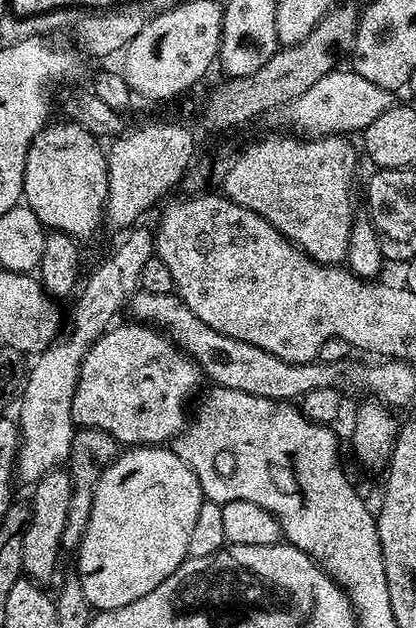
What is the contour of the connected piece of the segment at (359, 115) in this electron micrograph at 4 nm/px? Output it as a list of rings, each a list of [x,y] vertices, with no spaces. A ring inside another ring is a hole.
[[[334,69],[328,71],[311,89],[305,93],[299,93],[291,102],[286,103],[283,108],[285,119],[290,123],[294,132],[305,137],[316,137],[319,135],[338,135],[350,133],[349,131],[364,132],[375,117],[387,113],[395,105],[394,92],[383,89],[373,82],[367,81],[367,77],[359,77],[359,73],[352,69],[340,71]]]

